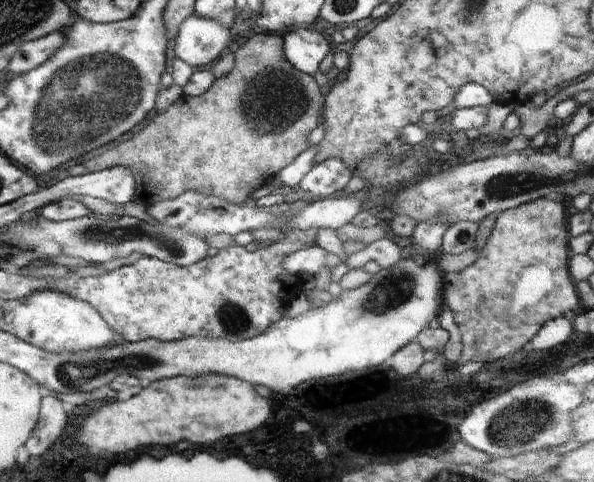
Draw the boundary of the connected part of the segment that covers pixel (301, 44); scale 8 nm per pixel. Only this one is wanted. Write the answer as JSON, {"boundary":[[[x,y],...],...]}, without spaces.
{"boundary":[[[301,27],[283,38],[286,40],[285,50],[289,62],[305,74],[315,74],[329,50],[329,42],[319,32],[307,27]]]}

